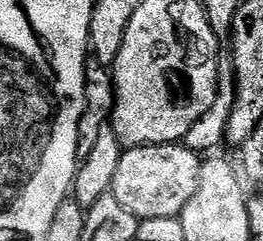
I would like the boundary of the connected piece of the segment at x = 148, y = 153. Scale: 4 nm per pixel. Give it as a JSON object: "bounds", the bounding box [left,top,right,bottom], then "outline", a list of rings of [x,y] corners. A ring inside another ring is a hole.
{"bounds":[111,143,202,220],"outline":[[[160,143],[154,147],[130,147],[122,150],[119,169],[111,192],[139,220],[151,217],[178,217],[199,189],[202,156],[181,143]]]}

